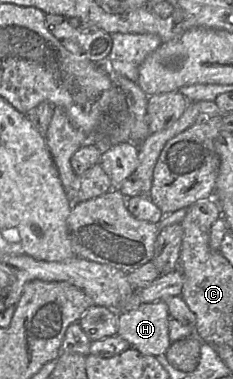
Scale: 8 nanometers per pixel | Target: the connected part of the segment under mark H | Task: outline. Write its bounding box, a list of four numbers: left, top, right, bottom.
[117,301,171,357]

